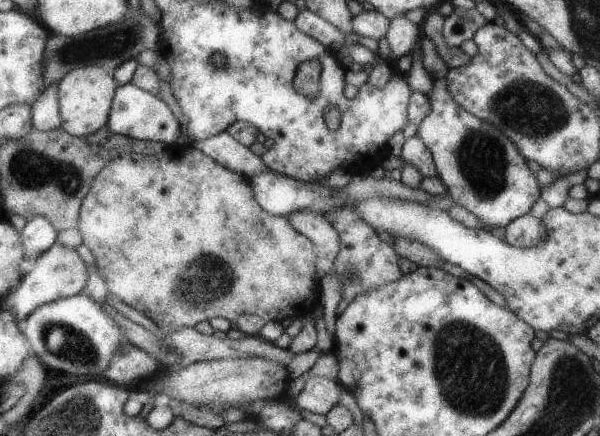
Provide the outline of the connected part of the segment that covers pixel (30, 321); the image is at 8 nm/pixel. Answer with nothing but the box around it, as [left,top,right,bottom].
[17,291,128,376]

